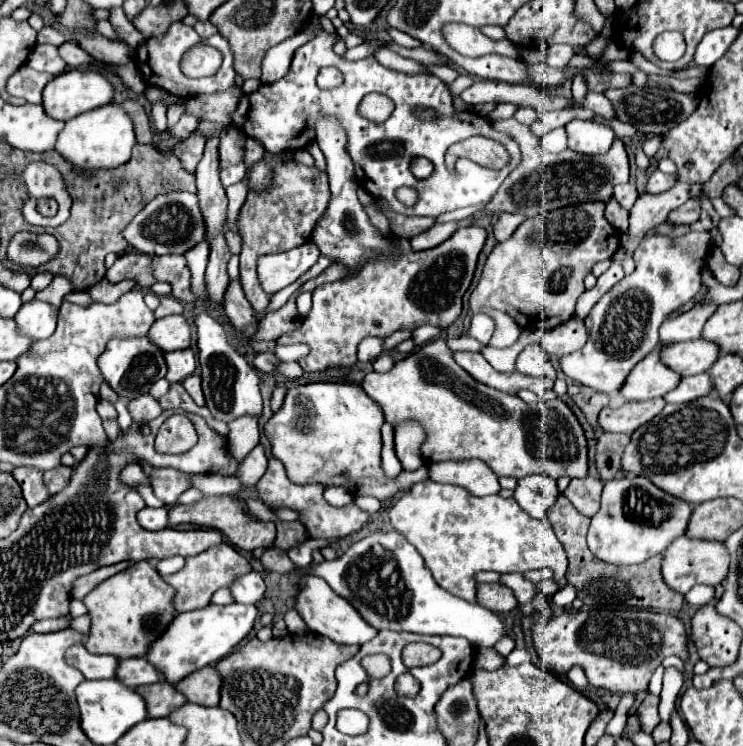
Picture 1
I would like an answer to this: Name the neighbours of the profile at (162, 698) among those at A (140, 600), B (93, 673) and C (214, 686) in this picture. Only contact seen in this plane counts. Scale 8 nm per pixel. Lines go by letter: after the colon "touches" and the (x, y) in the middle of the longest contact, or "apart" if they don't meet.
A: apart
B: apart
C: touches (181, 692)

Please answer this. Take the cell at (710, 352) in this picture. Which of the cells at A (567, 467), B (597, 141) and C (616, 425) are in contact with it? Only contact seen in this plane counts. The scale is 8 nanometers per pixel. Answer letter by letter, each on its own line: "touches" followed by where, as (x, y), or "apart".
A: apart
B: apart
C: apart

